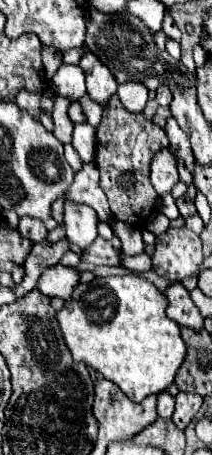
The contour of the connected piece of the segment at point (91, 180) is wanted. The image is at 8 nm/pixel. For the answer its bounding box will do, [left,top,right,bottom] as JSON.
[65,162,111,220]

